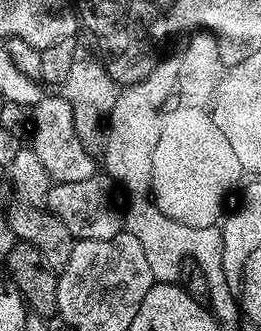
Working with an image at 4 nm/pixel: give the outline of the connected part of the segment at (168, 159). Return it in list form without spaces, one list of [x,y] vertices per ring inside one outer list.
[[[196,117],[192,124],[192,136],[187,138],[186,146],[170,144],[170,134],[164,128],[164,135],[156,150],[156,172],[149,186],[150,196],[159,211],[176,223],[198,228],[216,226],[223,217],[224,200],[230,190],[245,175],[245,170],[238,163],[238,156],[230,142],[223,135],[218,122],[211,120],[204,124]]]

